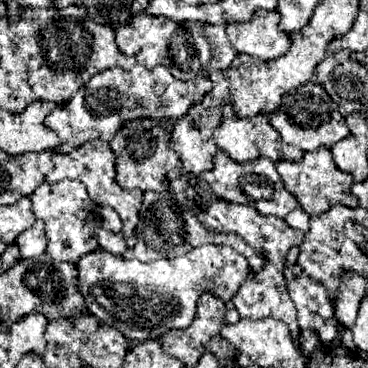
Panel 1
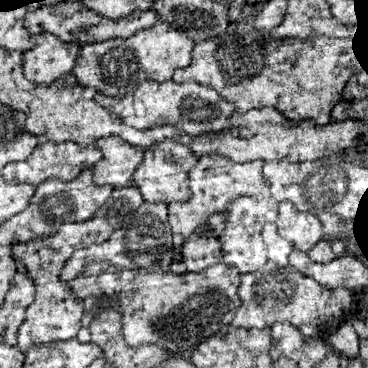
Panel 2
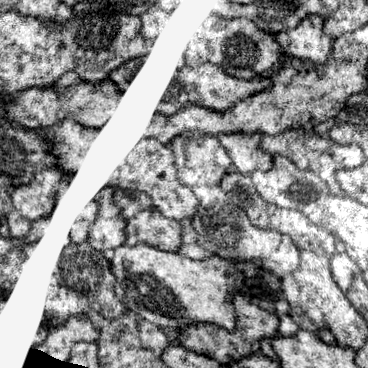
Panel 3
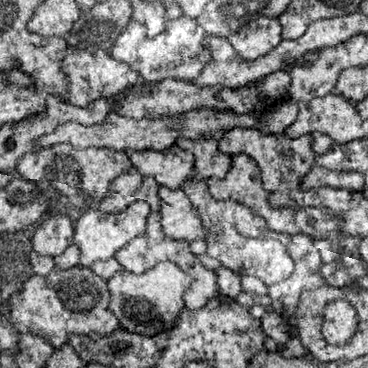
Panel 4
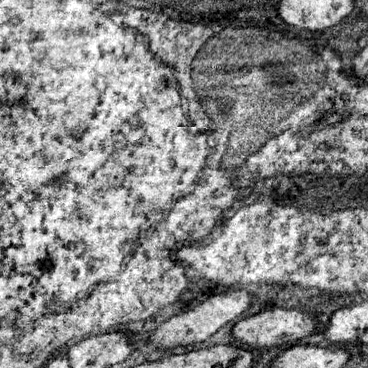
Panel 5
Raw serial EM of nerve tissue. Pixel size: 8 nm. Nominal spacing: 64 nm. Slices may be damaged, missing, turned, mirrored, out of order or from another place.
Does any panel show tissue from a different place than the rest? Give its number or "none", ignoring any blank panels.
5

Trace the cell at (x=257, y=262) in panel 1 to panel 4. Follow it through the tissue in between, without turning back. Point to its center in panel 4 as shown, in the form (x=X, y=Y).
(x=269, y=261)

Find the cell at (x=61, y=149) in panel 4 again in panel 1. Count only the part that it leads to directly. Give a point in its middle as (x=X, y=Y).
(x=95, y=164)

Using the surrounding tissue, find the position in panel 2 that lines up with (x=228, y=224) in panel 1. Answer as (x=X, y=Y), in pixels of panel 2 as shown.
(x=84, y=242)

